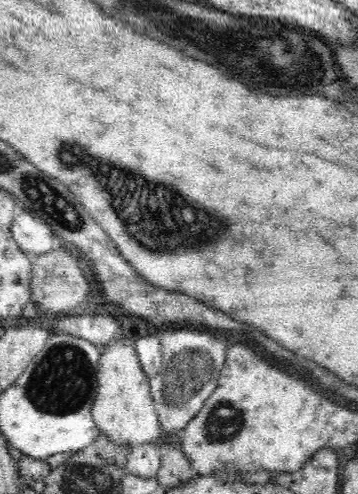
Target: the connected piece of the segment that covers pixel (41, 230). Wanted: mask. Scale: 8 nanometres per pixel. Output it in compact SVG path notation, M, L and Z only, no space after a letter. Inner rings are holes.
M28 210L14 218L11 233L25 254L40 257L53 251L52 241L55 240L56 236L52 227L42 219L28 214Z

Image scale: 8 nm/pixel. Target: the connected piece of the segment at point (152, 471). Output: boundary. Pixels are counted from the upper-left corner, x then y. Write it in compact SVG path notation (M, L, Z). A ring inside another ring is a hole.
M138 444L130 448L125 464L126 472L140 478L157 476L161 464L161 452L154 444Z

